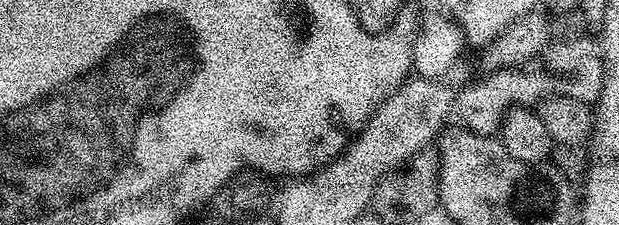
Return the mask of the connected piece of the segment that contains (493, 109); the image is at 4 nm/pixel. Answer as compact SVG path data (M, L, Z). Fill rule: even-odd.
M594 36L552 40L541 54L547 73L543 69L531 70L531 67L522 71L495 71L476 85L464 84L457 94L457 113L463 116L462 124L476 133L495 135L500 132L503 115L508 109L526 106L534 97L566 95L584 103L598 102L603 86L603 55L600 42L591 37Z

